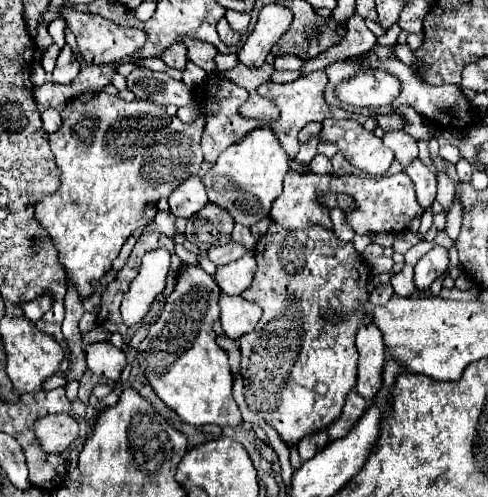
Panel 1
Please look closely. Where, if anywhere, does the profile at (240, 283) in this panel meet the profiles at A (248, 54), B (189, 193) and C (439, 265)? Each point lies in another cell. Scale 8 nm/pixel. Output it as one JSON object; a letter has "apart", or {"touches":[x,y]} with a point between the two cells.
{"A":"apart","B":"apart","C":"apart"}

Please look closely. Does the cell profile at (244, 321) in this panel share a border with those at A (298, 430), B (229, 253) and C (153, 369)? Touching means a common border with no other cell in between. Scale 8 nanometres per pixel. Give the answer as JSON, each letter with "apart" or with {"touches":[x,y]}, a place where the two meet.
{"A":{"touches":[259,318]},"B":"apart","C":{"touches":[219,306]}}

